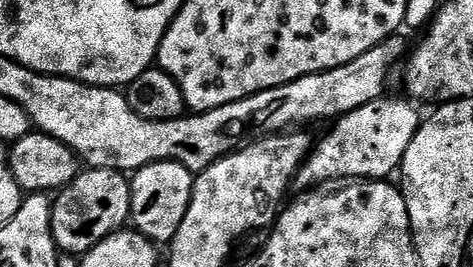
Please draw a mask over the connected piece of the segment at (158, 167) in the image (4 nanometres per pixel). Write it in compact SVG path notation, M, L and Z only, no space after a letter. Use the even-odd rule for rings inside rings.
M155 162L151 166L143 166L132 173L131 187L131 224L141 235L152 240L154 245L172 245L175 234L179 234L179 226L183 226L183 218L187 218L187 206L193 197L195 176L179 162Z

